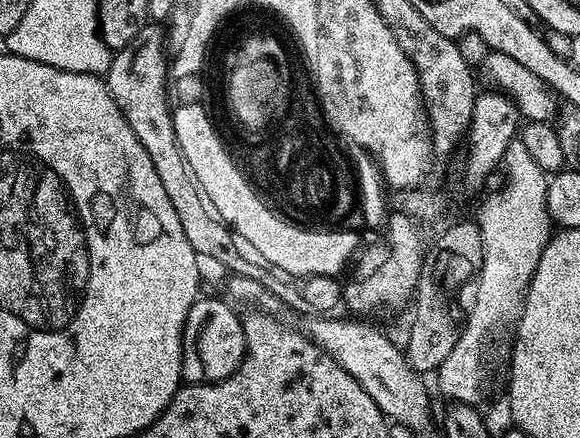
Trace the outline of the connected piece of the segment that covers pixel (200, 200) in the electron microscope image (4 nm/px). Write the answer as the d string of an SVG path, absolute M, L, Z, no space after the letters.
M157 22L146 24L126 48L116 49L107 73L111 98L115 98L119 110L123 110L123 118L127 118L127 126L135 130L135 138L143 142L143 150L151 154L155 174L159 174L163 191L167 193L167 198L171 198L175 214L179 214L179 222L183 226L183 234L187 234L187 242L191 242L198 257L205 259L206 256L207 259L230 268L229 272L234 276L254 279L264 286L270 297L277 299L278 296L295 311L313 313L318 317L332 317L338 311L336 308L340 309L343 304L342 285L334 277L312 275L294 278L278 274L265 262L256 248L236 233L216 210L176 141L174 109L169 106L169 92L165 89L168 80L171 80L171 68L167 63L167 36L162 25Z

